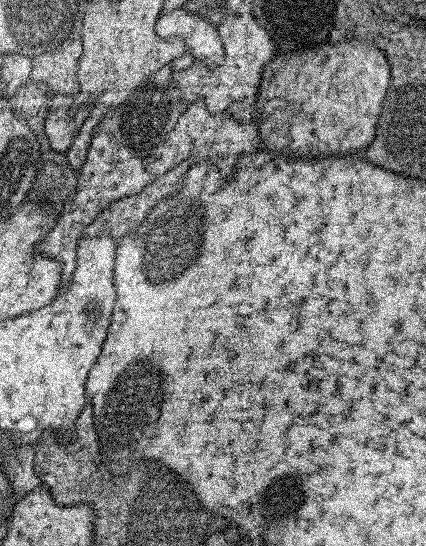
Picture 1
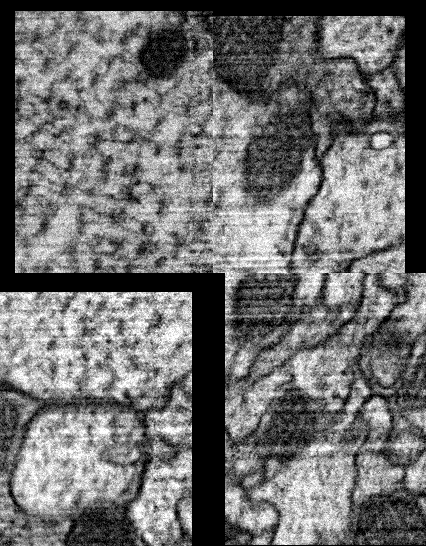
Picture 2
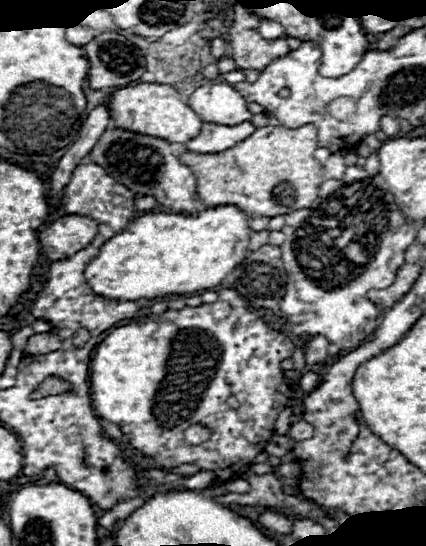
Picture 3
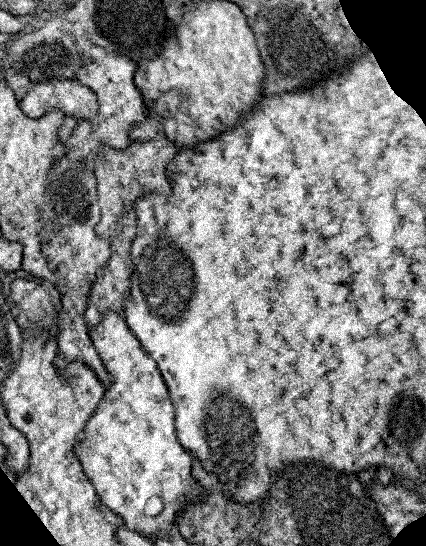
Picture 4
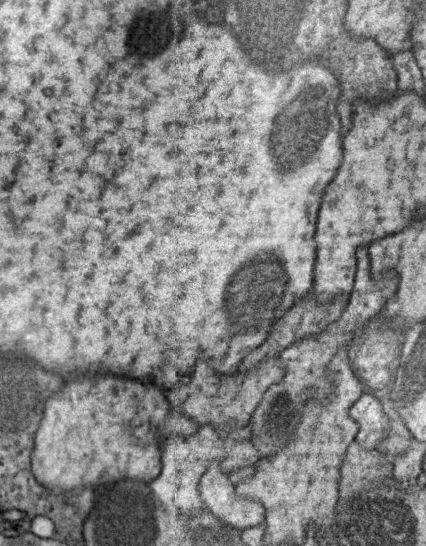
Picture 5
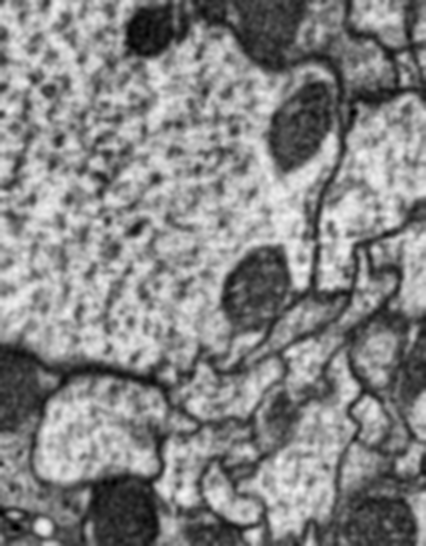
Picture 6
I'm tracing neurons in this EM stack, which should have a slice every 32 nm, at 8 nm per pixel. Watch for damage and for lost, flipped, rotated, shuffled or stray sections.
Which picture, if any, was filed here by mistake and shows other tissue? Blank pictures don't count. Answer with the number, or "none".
3

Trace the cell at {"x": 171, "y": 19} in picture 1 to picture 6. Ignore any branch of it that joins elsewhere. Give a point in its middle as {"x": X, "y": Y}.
{"x": 219, "y": 493}

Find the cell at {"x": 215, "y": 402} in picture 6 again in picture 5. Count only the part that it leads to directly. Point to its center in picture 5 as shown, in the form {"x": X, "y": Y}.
{"x": 213, "y": 399}

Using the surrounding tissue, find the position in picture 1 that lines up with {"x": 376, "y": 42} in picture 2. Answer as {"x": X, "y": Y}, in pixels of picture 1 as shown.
{"x": 32, "y": 523}

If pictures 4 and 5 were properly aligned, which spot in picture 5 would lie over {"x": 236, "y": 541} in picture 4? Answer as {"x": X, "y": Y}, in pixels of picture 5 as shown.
{"x": 358, "y": 47}

